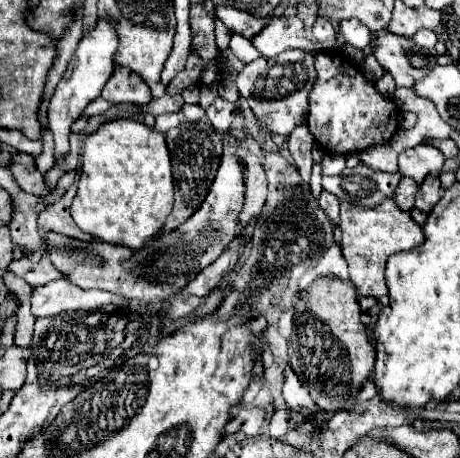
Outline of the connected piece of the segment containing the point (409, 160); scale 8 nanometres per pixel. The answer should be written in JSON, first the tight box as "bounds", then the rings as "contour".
{"bounds":[399,145,443,183],"contour":[[[417,145],[399,155],[399,173],[421,183],[427,175],[437,175],[443,167],[443,153],[433,145]]]}

